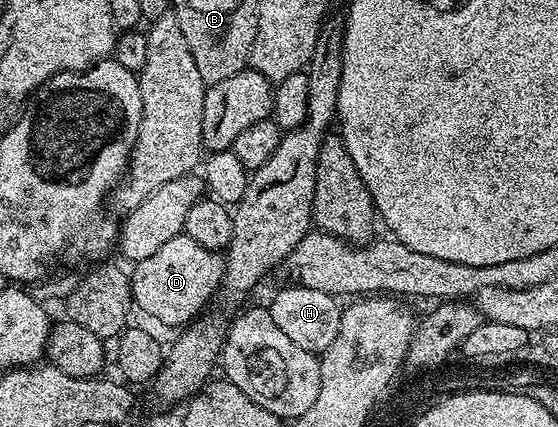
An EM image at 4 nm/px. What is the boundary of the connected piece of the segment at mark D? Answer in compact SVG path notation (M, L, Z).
M179 233L158 251L153 251L149 259L134 262L129 273L134 308L163 325L186 327L210 306L207 304L211 296L220 292L226 266L222 252L201 247L201 243Z

